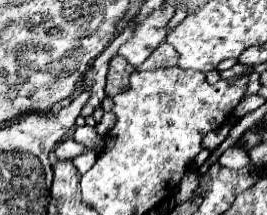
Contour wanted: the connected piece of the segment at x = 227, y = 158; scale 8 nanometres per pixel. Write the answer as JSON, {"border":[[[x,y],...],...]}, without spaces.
{"border":[[[228,148],[220,160],[218,160],[222,166],[228,166],[228,168],[242,168],[250,162],[248,154],[242,150],[242,148]]]}

